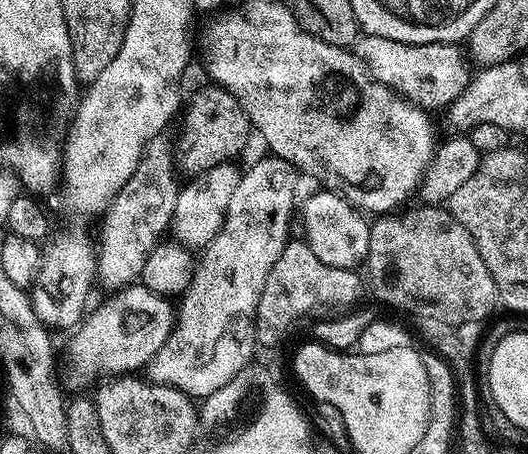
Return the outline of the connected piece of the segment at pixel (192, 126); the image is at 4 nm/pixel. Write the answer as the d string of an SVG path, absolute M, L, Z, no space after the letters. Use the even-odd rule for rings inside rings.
M207 85L202 90L195 92L188 101L190 103L190 113L186 117L186 129L182 137L176 143L176 163L179 168L187 171L187 176L193 177L212 169L221 163L229 163L237 160L237 155L246 147L246 142L252 136L250 119L244 113L240 101L232 93L223 91L217 85Z

